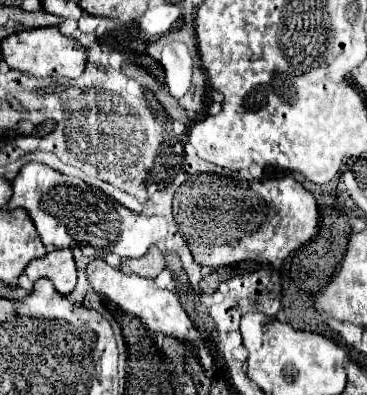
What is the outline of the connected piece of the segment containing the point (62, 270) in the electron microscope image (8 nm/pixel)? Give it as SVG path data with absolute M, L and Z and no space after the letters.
M70 248L52 250L42 258L32 260L24 274L36 282L38 278L48 278L60 294L70 294L76 286L76 264Z

